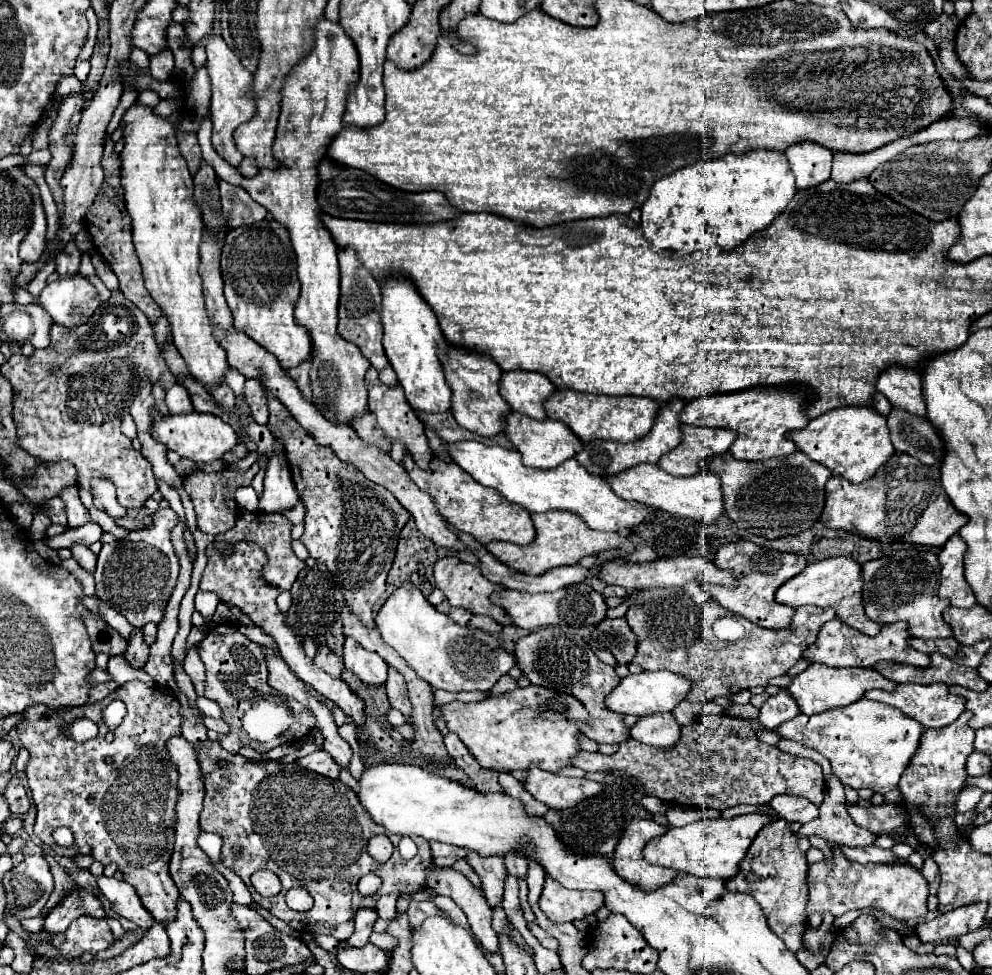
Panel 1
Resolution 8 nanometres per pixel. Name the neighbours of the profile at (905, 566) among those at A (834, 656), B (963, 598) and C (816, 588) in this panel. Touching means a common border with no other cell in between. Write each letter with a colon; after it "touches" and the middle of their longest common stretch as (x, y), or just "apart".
A: touches (901, 622)
B: touches (938, 580)
C: touches (861, 599)

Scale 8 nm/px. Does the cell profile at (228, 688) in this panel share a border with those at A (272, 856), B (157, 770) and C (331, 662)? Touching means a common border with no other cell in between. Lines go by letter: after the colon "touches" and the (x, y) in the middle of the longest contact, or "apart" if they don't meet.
A: touches (226, 750)
B: apart
C: apart

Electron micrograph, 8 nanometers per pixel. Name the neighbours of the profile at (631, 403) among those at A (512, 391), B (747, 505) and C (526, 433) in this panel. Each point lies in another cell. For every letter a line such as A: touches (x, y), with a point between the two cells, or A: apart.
A: touches (544, 402)
B: apart
C: touches (568, 427)

